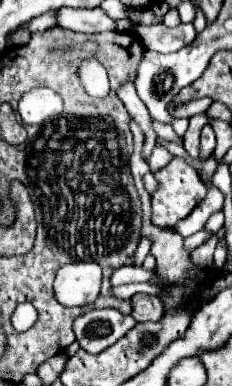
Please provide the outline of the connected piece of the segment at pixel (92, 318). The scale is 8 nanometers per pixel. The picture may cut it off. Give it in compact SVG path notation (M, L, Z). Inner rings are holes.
M93 309L81 315L81 319L75 319L73 329L87 353L101 353L117 343L135 323L131 315L121 315L115 309Z

